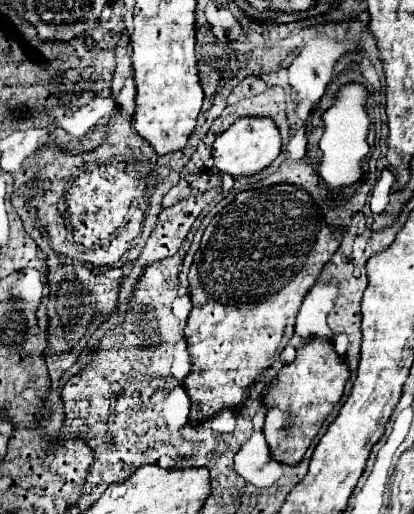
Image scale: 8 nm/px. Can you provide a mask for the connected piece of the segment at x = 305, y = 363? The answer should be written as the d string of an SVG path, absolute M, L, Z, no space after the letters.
M309 337L305 339L305 343L297 349L295 361L285 363L277 375L273 377L273 381L267 385L265 391L265 407L269 409L265 413L265 425L263 425L263 433L265 439L271 447L271 455L275 461L279 463L287 463L287 465L295 465L301 461L301 457L305 455L307 447L311 445L313 437L319 433L325 417L331 413L331 409L335 407L335 403L343 397L343 387L349 379L349 365L347 361L333 349L333 341L325 339L325 337Z

